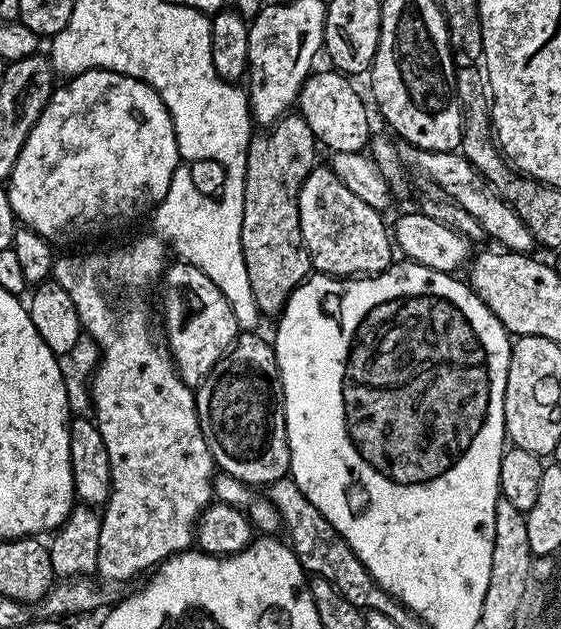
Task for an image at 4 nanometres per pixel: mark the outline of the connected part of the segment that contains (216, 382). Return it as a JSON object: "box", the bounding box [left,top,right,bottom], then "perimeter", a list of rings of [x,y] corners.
{"box":[196,332,290,488],"perimeter":[[[242,332],[234,339],[234,345],[212,368],[210,375],[196,390],[198,419],[204,440],[214,457],[219,471],[230,474],[253,488],[268,488],[276,480],[290,472],[290,445],[286,435],[286,410],[282,407],[279,390],[278,365],[274,347],[261,338],[258,332]]]}

